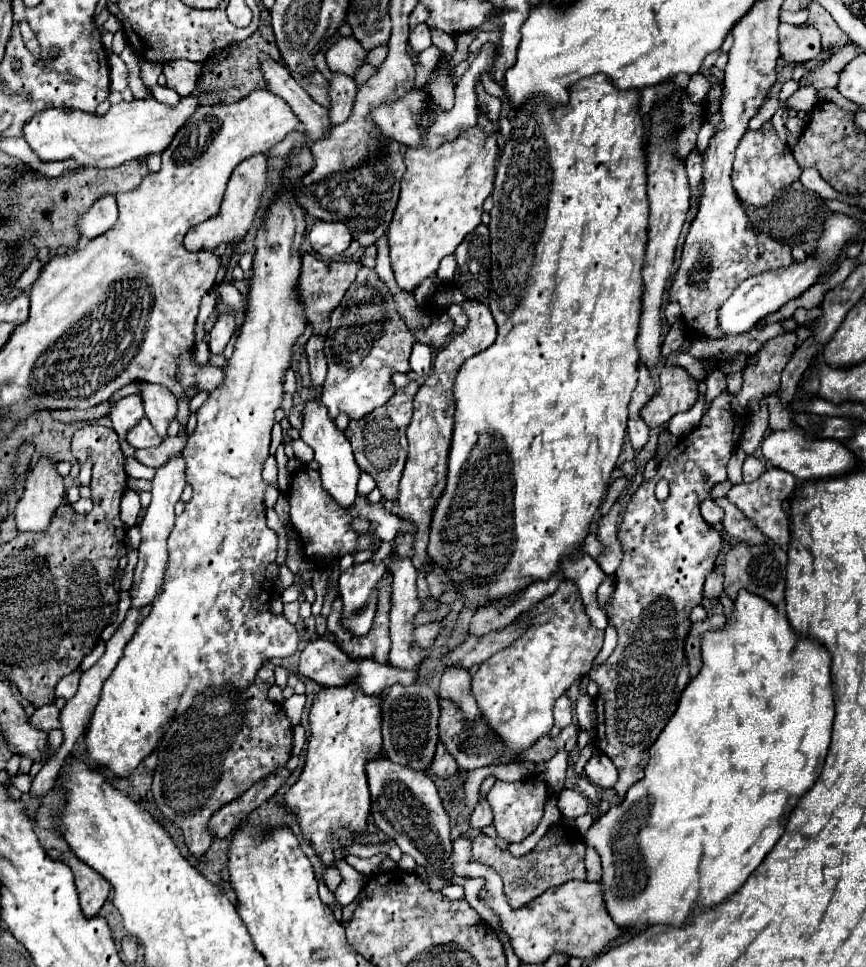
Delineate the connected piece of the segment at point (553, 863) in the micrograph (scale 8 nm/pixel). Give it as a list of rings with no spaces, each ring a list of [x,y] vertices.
[[[558,830],[552,840],[544,838],[544,842],[546,844],[540,842],[528,854],[524,854],[520,858],[512,858],[512,856],[506,856],[508,854],[506,850],[500,850],[494,844],[494,838],[478,834],[472,840],[472,854],[476,856],[476,860],[478,860],[480,854],[490,854],[488,864],[502,876],[502,880],[504,880],[504,892],[506,892],[512,908],[520,908],[520,906],[528,904],[530,900],[534,900],[536,896],[540,896],[542,892],[546,892],[548,888],[560,886],[560,884],[564,884],[568,880],[586,880],[584,840],[568,838],[562,830]]]

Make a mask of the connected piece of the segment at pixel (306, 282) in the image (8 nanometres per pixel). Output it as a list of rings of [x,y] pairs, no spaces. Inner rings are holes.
[[[302,254],[302,270],[300,270],[300,278],[298,278],[298,298],[300,304],[304,306],[304,316],[306,316],[306,324],[314,330],[314,336],[326,336],[328,332],[328,316],[330,312],[340,304],[340,300],[344,298],[348,286],[354,282],[356,272],[362,268],[360,262],[348,262],[348,260],[318,260],[312,254]]]

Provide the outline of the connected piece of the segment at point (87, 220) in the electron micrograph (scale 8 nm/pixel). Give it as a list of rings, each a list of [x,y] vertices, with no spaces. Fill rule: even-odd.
[[[110,194],[102,196],[82,216],[78,216],[76,232],[86,240],[96,238],[96,236],[104,234],[110,226],[114,226],[116,218],[118,218],[116,198]]]

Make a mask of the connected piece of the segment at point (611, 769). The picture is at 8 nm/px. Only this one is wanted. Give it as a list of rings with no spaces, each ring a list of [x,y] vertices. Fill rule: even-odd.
[[[596,752],[596,754],[588,760],[588,764],[586,764],[586,768],[584,768],[584,774],[586,774],[588,780],[590,780],[594,786],[598,786],[598,788],[614,788],[614,784],[616,784],[616,780],[618,780],[618,770],[616,770],[616,766],[614,766],[612,760],[610,760],[606,754],[602,754],[602,752]]]

